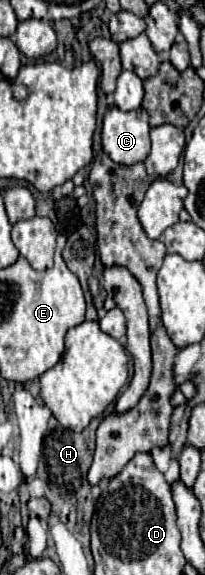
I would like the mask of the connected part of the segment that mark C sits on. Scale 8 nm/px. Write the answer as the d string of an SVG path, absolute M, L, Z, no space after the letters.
M109 109L103 119L103 151L119 165L135 165L149 155L149 121L145 109Z

